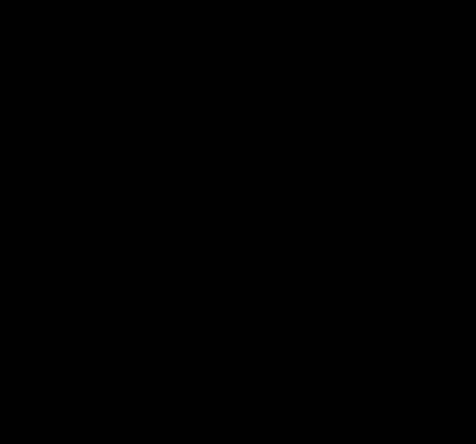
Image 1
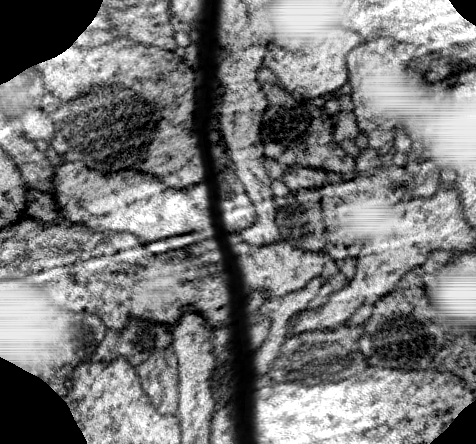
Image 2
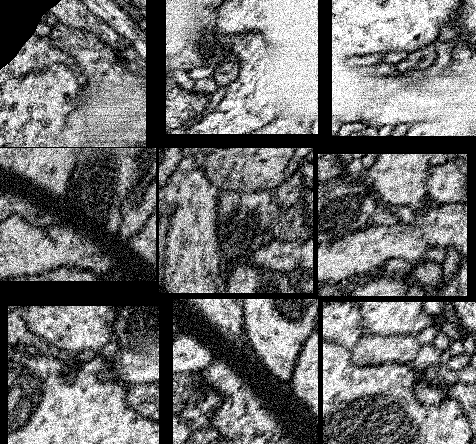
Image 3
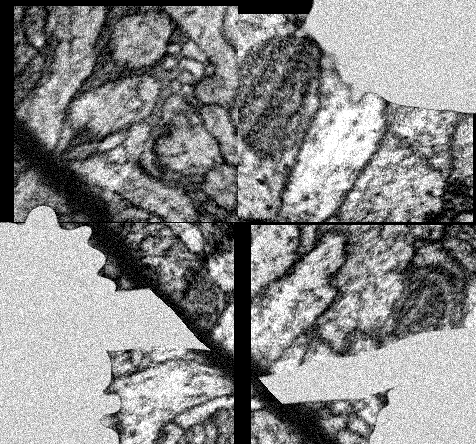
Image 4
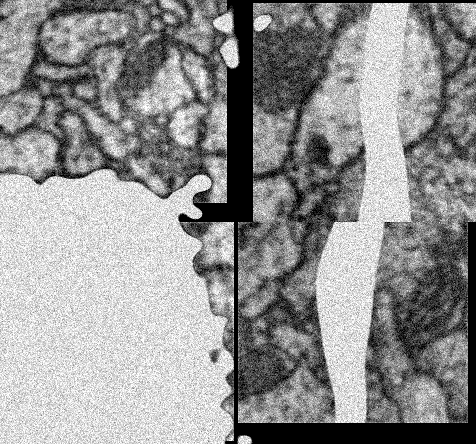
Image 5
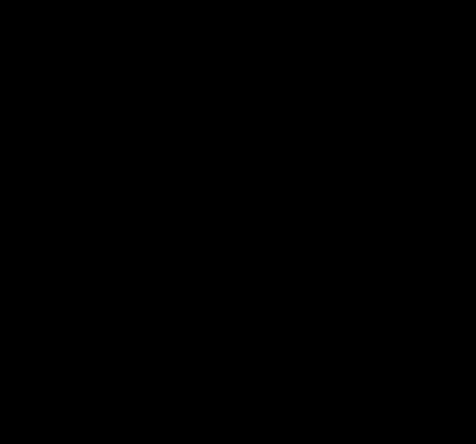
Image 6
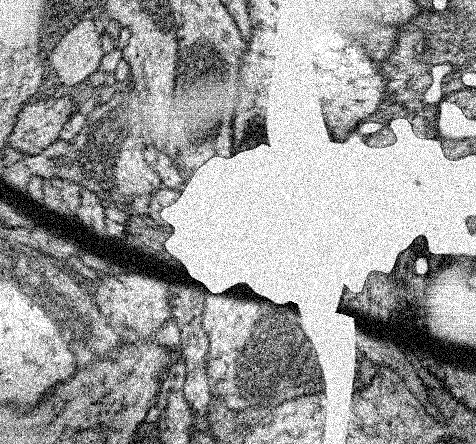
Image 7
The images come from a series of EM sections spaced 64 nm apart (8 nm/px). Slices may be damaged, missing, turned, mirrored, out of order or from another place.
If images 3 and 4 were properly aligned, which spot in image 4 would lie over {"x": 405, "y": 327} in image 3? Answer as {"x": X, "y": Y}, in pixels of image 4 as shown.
{"x": 199, "y": 131}

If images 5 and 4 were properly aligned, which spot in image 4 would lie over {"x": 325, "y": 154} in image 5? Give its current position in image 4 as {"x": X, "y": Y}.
{"x": 317, "y": 202}

